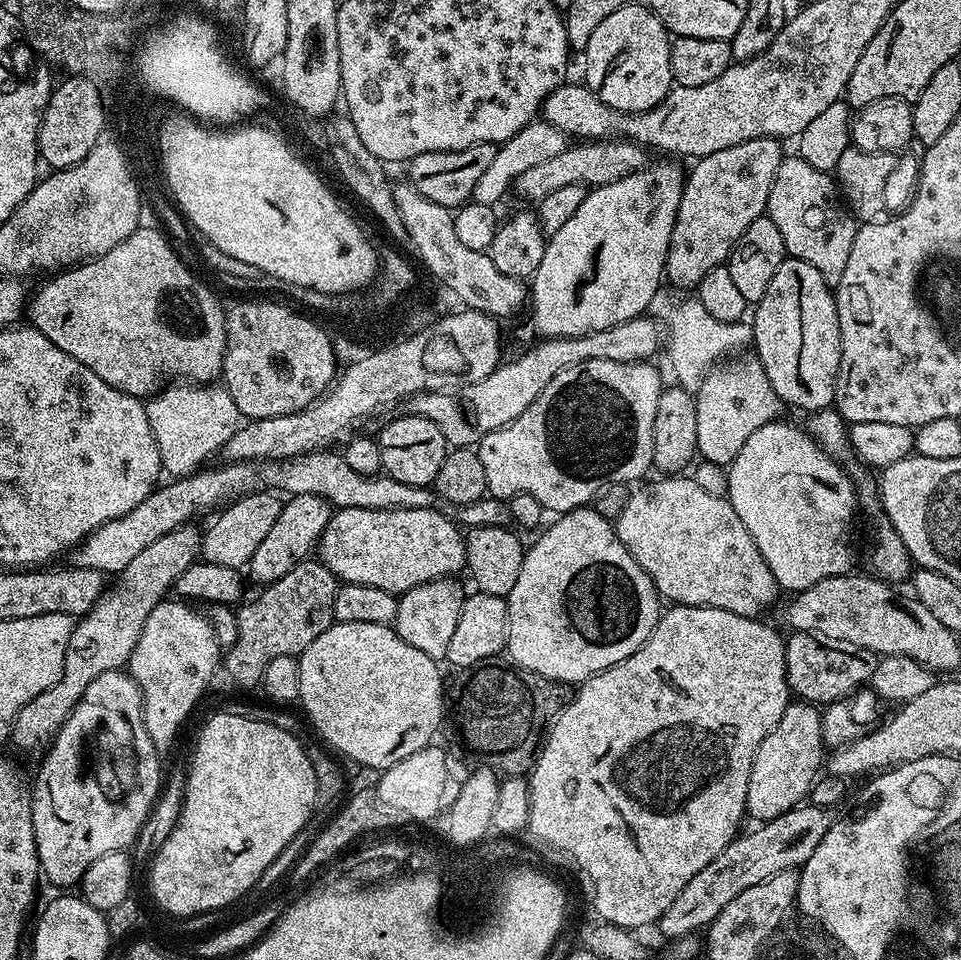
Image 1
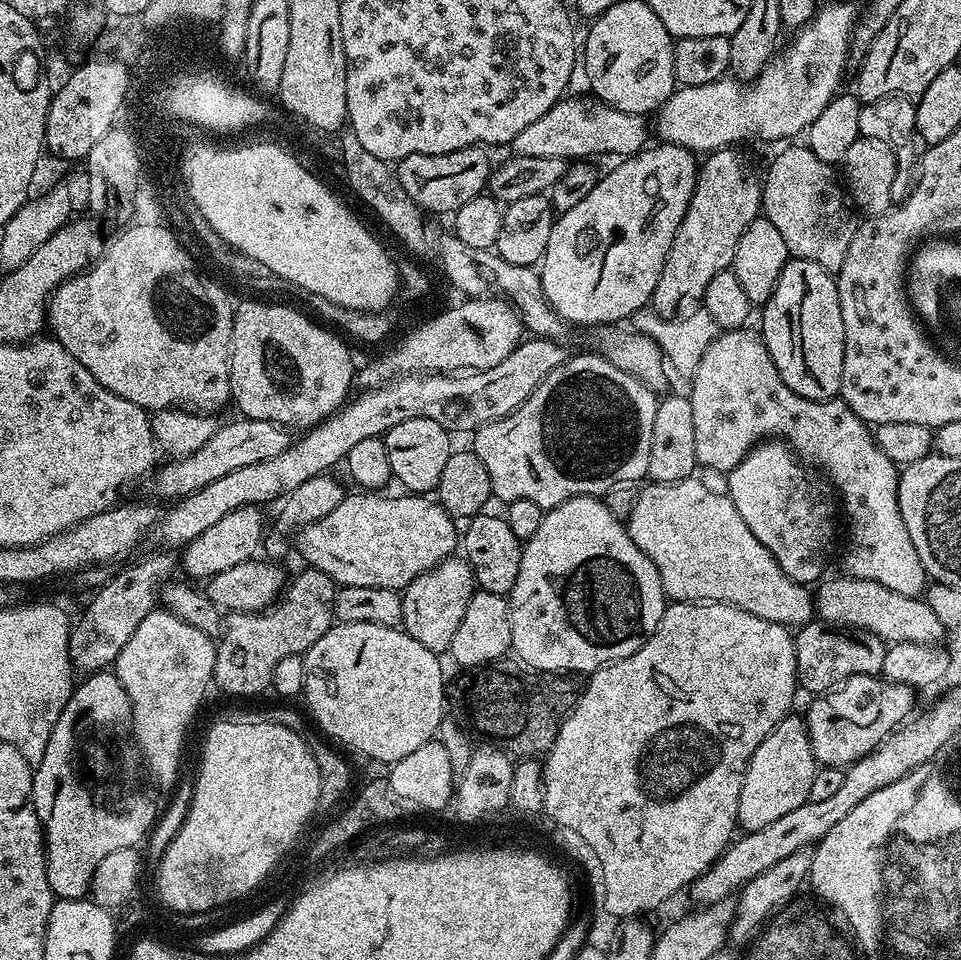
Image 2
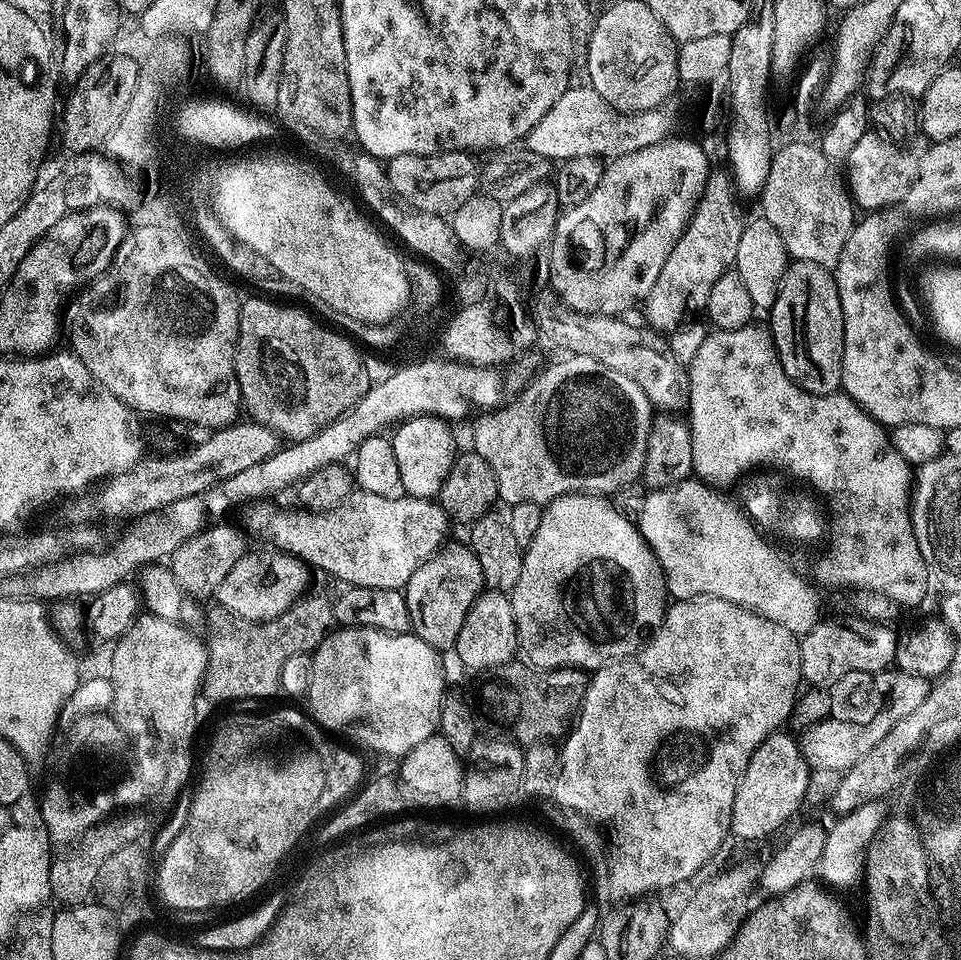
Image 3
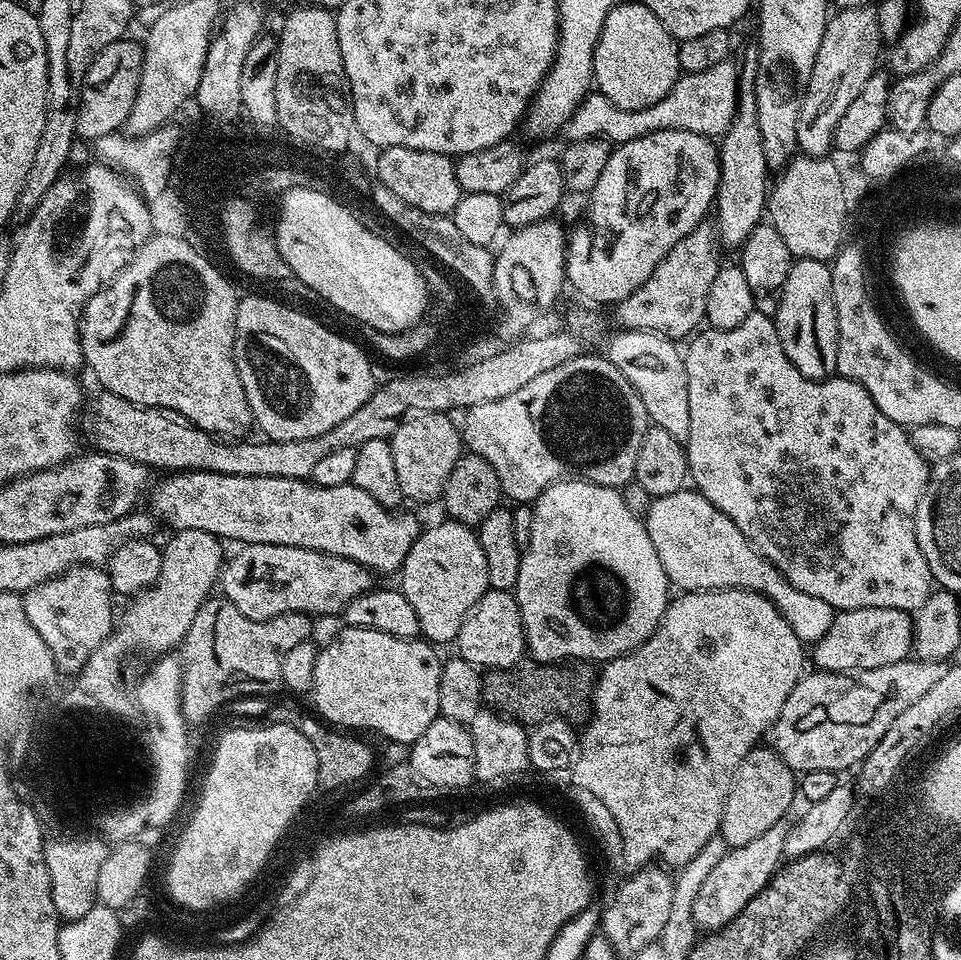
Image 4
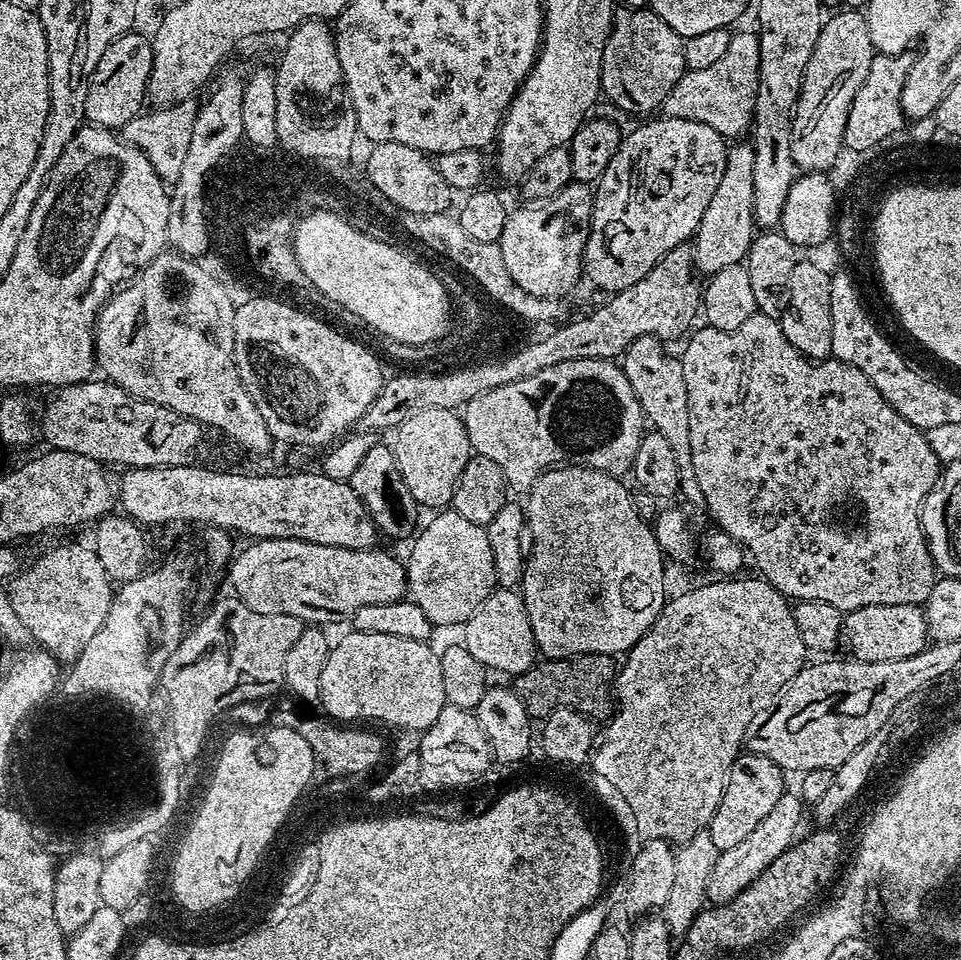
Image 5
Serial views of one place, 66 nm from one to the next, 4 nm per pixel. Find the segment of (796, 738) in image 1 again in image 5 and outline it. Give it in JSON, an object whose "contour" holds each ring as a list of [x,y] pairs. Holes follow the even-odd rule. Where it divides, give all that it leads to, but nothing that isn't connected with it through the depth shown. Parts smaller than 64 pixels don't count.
{"contour":[[[745,751],[736,757],[734,766],[730,766],[722,802],[706,829],[710,838],[714,838],[714,846],[718,846],[720,852],[733,849],[734,846],[738,846],[738,842],[754,834],[758,824],[774,810],[774,806],[778,806],[780,799],[785,796],[784,779],[786,779],[784,769],[770,762],[770,758],[762,754]]]}

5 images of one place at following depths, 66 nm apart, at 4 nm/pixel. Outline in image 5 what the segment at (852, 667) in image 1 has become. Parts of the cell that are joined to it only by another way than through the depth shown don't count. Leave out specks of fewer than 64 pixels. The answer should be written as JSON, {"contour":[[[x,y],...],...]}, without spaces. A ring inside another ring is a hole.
{"contour":[[[919,604],[862,606],[843,617],[842,628],[846,633],[846,644],[848,640],[852,647],[851,655],[866,662],[910,658],[930,644],[928,622],[923,607]]]}

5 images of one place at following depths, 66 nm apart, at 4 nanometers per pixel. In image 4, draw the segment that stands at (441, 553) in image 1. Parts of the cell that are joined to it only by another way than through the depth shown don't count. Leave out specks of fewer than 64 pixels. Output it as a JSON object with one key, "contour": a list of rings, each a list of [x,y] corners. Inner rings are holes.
{"contour":[[[177,471],[164,476],[160,485],[153,487],[151,515],[161,525],[169,524],[169,529],[206,530],[221,541],[237,540],[237,545],[273,544],[274,546],[298,546],[338,558],[350,558],[362,566],[371,568],[373,573],[399,573],[404,567],[404,560],[422,533],[422,526],[405,510],[383,508],[366,490],[357,484],[347,483],[342,486],[323,488],[307,479],[295,480],[286,477],[238,477],[226,474]]]}

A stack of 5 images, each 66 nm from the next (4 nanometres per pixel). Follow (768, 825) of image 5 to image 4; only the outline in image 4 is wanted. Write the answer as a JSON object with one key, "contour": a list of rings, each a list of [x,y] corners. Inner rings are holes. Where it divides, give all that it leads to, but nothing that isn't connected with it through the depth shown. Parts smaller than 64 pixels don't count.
{"contour":[[[781,822],[770,826],[766,834],[758,834],[758,838],[746,842],[746,846],[729,848],[727,854],[714,866],[706,882],[702,882],[702,890],[698,890],[698,898],[694,900],[694,922],[697,929],[715,930],[726,926],[738,914],[742,914],[742,906],[761,892],[772,880],[776,869],[781,867],[785,859],[784,847],[789,825]]]}

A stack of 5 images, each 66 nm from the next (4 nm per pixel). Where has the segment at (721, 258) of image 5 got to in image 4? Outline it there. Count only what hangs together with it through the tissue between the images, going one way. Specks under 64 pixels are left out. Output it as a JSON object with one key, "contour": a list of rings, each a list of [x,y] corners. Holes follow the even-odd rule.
{"contour":[[[751,87],[740,90],[732,125],[718,144],[720,157],[720,185],[714,201],[714,227],[719,243],[725,249],[739,249],[750,234],[762,223],[766,212],[766,197],[770,191],[770,169],[762,152],[762,133],[758,130],[756,94]]]}

